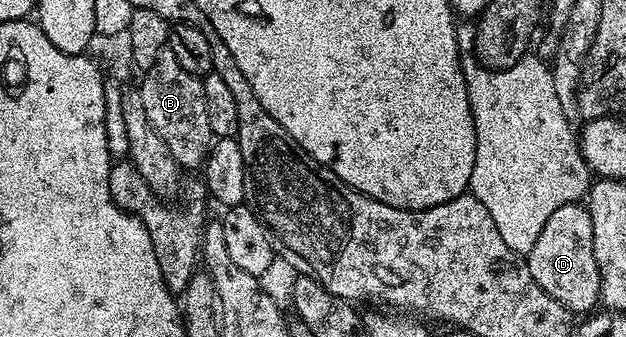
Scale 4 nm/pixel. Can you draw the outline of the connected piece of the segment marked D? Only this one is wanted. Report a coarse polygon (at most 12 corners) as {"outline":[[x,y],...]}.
{"outline":[[558,206],[526,259],[569,312],[600,304],[594,225]]}

